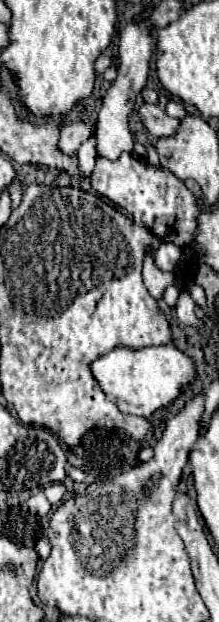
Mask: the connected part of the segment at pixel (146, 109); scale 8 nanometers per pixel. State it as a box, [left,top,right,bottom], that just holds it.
[138,103,180,137]

